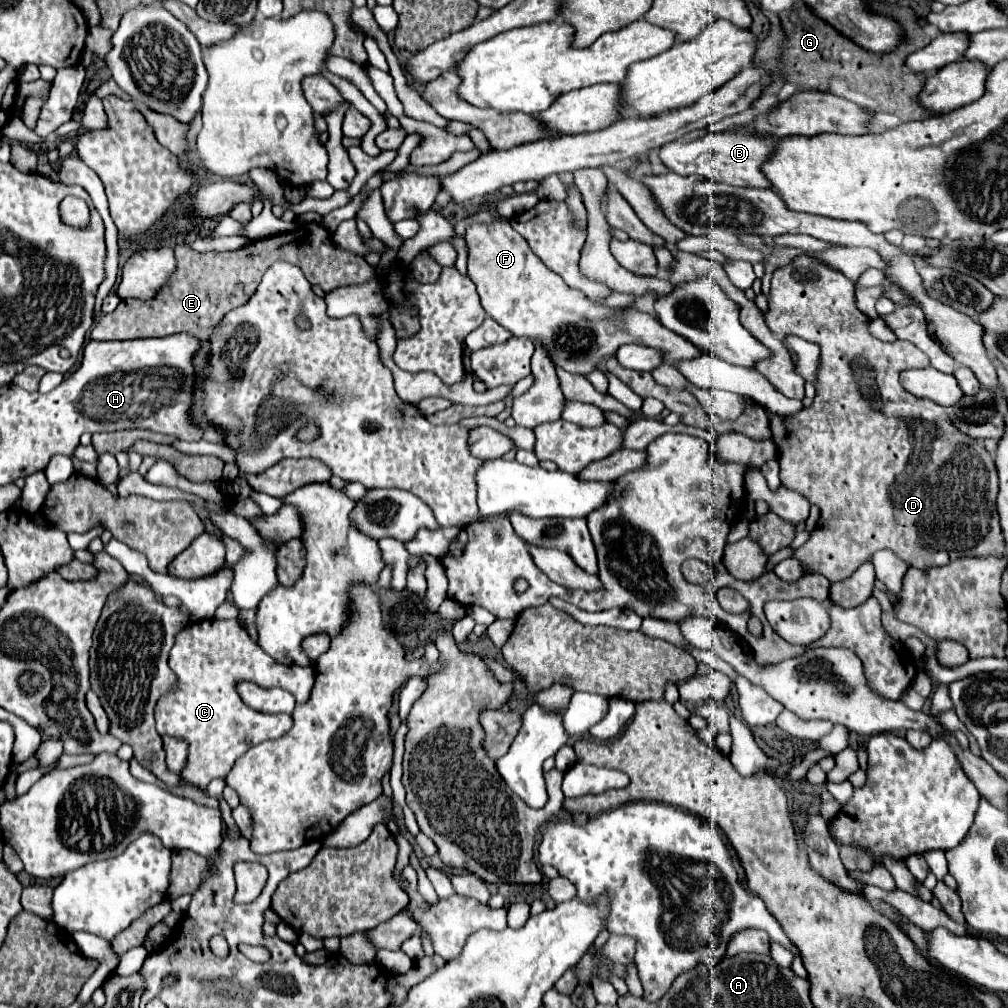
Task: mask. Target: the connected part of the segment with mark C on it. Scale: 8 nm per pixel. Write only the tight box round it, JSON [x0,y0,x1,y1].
[154,618,314,784]

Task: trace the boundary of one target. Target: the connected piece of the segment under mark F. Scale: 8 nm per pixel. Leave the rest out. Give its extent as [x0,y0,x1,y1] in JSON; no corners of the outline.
[464,220,702,374]

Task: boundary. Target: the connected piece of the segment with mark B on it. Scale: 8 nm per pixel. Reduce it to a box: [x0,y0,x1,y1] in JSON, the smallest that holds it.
[658,130,772,188]

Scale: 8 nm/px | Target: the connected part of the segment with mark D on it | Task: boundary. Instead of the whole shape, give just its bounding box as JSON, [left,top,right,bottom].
[764,254,1006,582]

